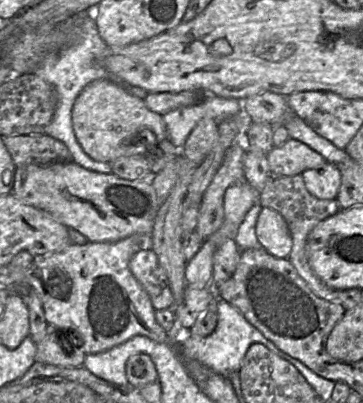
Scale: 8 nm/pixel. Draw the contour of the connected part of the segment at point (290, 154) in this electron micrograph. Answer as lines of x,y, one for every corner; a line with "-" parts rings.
293,138
280,147
273,147
267,158
270,178
300,175
327,163
321,154

